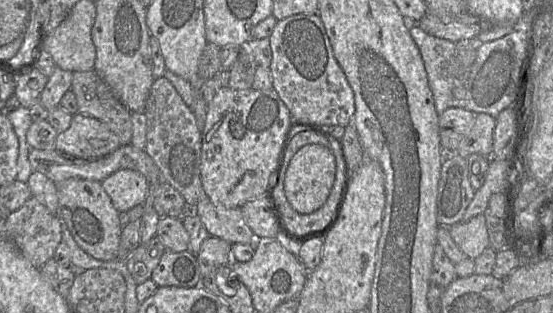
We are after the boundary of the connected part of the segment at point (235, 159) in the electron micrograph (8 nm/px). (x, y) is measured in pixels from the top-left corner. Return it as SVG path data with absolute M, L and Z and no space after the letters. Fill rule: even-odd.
M221 88L208 104L202 130L202 184L212 202L233 209L264 197L269 176L294 121L274 89Z

